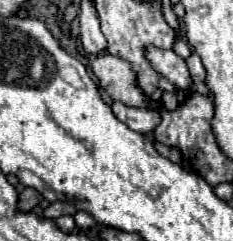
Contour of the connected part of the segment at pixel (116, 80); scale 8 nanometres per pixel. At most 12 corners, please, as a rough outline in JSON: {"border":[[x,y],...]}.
{"border":[[103,51],[91,69],[113,101],[147,107],[135,71]]}

